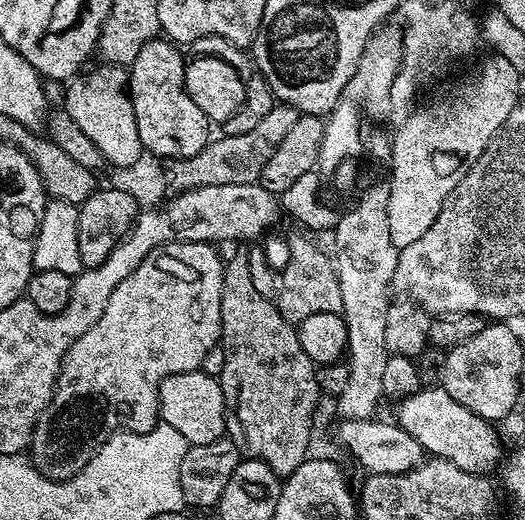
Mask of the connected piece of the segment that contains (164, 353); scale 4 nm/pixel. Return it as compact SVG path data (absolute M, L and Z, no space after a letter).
M211 243L163 244L146 254L139 266L114 286L102 318L64 355L56 388L32 431L30 459L43 476L52 480L77 476L114 433L149 432L158 423L160 383L171 375L199 369L206 354L220 343L218 309L224 266L219 251Z

